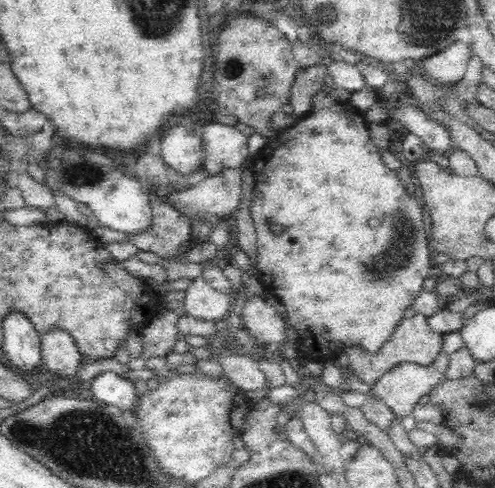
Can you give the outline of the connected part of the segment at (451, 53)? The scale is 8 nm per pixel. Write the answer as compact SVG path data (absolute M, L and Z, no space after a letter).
M470 40L453 42L442 52L426 57L419 68L424 76L434 79L440 85L453 86L464 78L470 60Z

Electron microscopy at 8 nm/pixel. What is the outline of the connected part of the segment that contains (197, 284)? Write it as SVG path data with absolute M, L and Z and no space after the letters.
M198 276L186 287L184 309L186 314L206 321L226 320L230 313L230 296L210 287Z

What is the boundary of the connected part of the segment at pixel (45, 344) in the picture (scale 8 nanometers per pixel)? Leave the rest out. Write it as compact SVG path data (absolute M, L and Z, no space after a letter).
M50 329L41 334L43 372L54 378L76 378L84 356L74 342L74 337L62 329Z

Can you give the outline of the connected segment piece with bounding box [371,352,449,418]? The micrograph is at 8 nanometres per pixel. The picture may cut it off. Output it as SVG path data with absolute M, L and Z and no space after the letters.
M442 352L437 356L437 359L428 366L411 362L400 363L386 372L386 374L383 374L378 379L378 382L375 382L372 386L371 392L374 393L378 399L382 399L396 416L404 418L413 414L413 408L418 404L418 400L422 398L422 396L429 394L430 390L434 388L436 384L444 380L448 367L449 355Z

